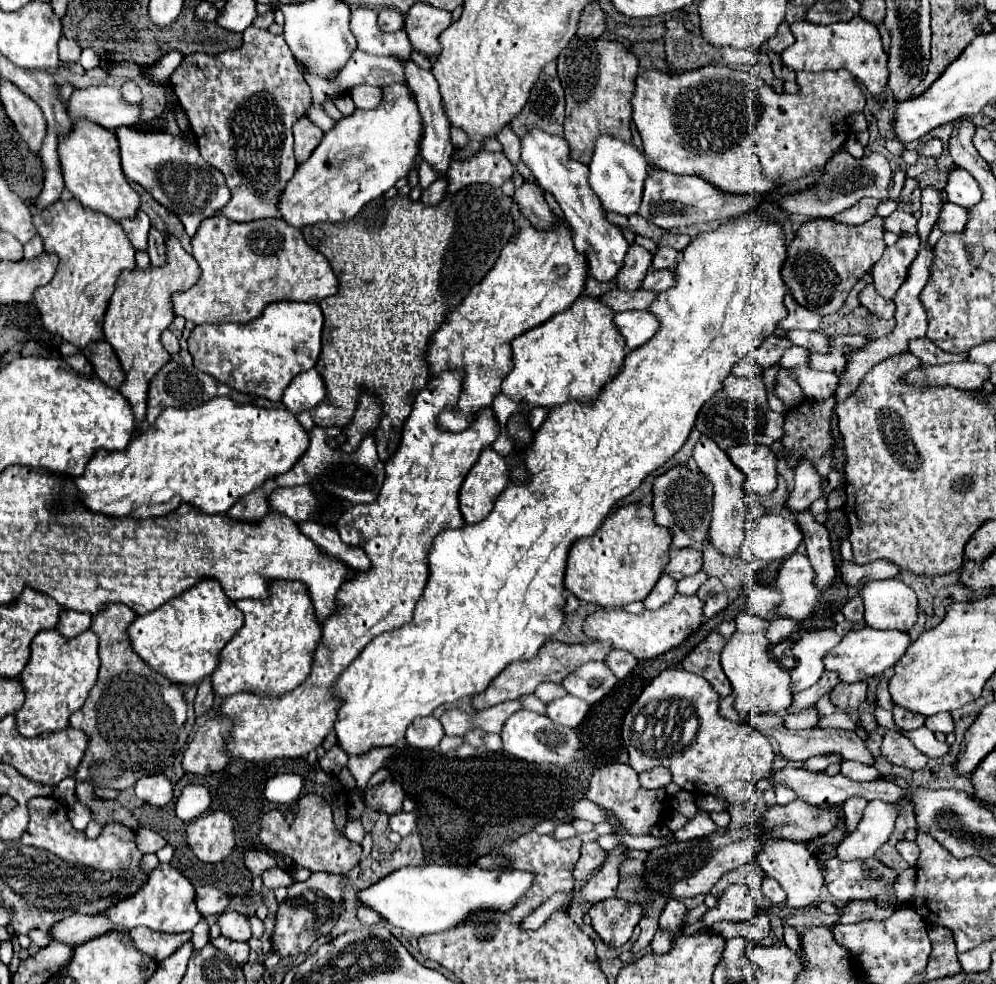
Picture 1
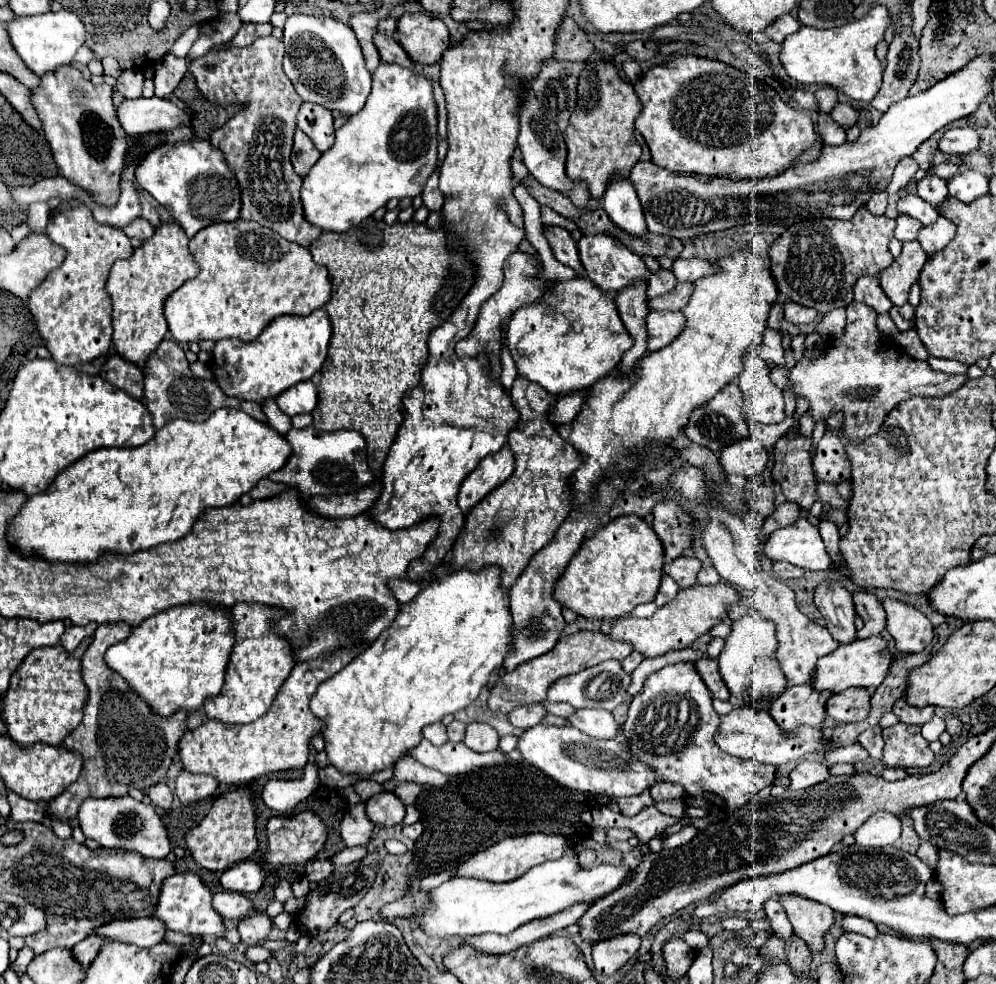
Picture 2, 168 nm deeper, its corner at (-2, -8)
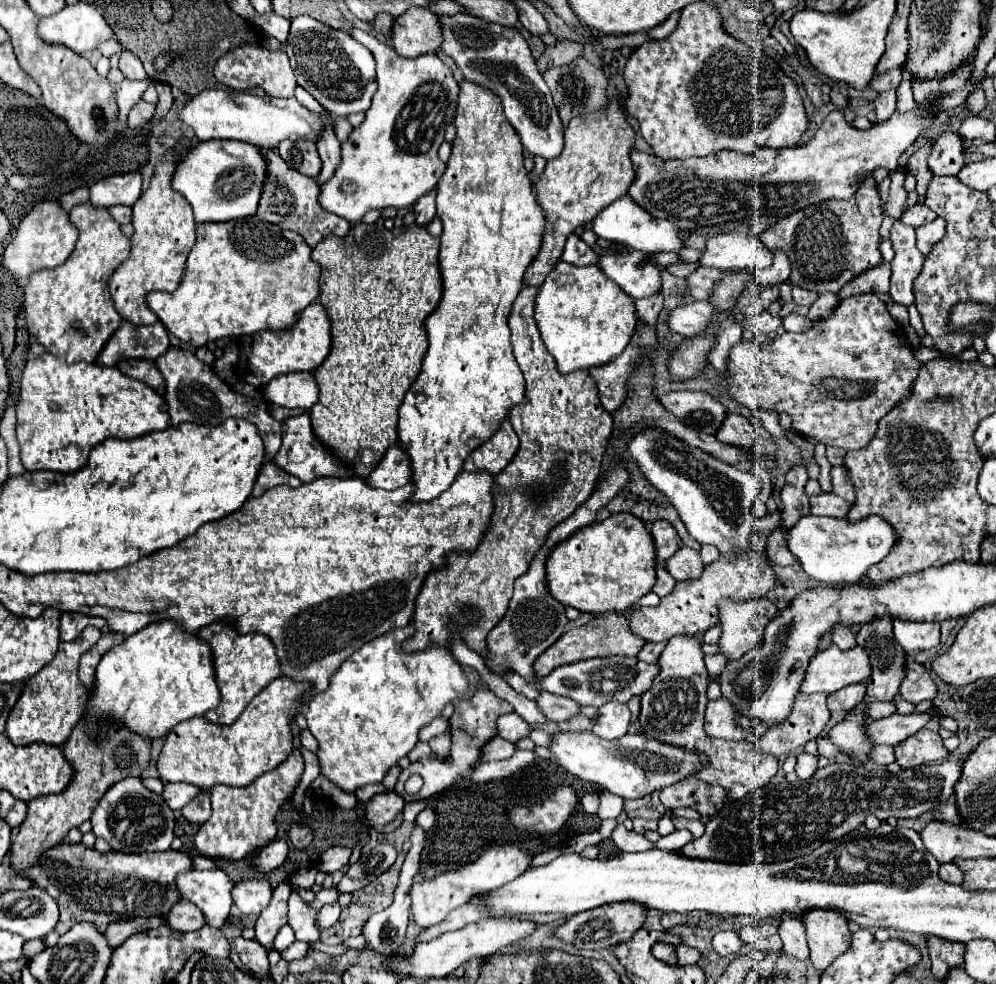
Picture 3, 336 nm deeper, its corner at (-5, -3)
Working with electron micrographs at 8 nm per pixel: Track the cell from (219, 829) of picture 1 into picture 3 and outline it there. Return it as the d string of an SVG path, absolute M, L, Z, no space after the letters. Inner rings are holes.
M293 749L293 753L285 763L281 763L267 775L261 775L259 779L255 779L255 783L249 783L247 787L227 787L227 785L211 787L209 791L213 801L213 813L209 821L205 821L199 827L195 835L197 851L209 859L237 861L265 847L277 835L275 829L277 809L295 791L301 773L303 773L303 757L299 749Z

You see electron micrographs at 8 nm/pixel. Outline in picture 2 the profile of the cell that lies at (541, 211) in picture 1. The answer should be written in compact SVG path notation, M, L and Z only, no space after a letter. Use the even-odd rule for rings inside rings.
M546 226L544 234L552 246L554 258L564 264L570 266L576 274L584 274L584 266L578 258L578 248L576 248L576 240L570 236L570 232L566 232L560 226Z

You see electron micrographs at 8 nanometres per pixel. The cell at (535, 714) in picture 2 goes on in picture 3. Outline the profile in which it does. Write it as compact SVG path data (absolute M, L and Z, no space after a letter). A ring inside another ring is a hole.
M539 689L539 697L537 697L537 705L541 709L541 713L549 719L549 721L565 721L573 715L579 713L579 705L573 699L567 697L559 697L553 693L547 693L543 689Z

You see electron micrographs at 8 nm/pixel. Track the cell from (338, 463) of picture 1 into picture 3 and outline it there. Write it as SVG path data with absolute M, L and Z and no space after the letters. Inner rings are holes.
M303 413L299 417L291 417L283 423L283 445L277 451L273 463L277 463L283 471L295 475L297 479L301 479L303 483L313 481L315 477L321 475L331 475L331 477L355 477L353 467L345 461L341 461L329 447L325 447L323 443L319 443L317 435L313 433L309 415Z

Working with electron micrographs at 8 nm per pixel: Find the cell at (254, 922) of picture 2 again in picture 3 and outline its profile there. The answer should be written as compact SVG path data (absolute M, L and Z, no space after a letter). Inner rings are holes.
M281 883L271 897L271 903L259 913L259 919L255 923L255 939L269 947L277 935L277 931L287 923L287 899L289 899L289 887L287 883Z

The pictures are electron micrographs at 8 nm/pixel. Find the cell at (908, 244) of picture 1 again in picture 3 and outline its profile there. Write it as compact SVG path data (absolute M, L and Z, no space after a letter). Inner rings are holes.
M895 221L891 227L891 239L895 247L895 259L891 263L891 297L895 303L911 305L913 303L913 281L921 273L925 255L915 245L915 229Z

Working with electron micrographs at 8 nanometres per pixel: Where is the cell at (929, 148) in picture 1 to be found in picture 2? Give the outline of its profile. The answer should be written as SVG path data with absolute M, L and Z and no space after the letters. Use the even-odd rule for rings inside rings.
M970 126L948 130L948 132L942 136L940 144L938 144L938 148L940 148L944 154L950 154L950 156L968 154L968 152L972 152L972 150L978 150L978 146L980 146L980 134L978 134L974 128L970 128Z

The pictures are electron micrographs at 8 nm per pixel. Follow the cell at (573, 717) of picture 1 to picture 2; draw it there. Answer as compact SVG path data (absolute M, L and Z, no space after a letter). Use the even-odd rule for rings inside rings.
M602 708L596 710L578 710L572 718L568 718L570 724L584 734L592 738L614 738L618 732L618 722L614 720L614 714Z

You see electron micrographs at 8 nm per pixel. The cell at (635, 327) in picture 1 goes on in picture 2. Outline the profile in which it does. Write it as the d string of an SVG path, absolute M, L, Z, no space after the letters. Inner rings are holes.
M656 312L648 314L648 352L656 352L672 344L684 328L686 316L682 312Z

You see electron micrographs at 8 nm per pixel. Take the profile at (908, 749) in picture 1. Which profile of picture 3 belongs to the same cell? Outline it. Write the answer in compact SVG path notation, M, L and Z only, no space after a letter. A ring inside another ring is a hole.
M931 719L927 727L907 737L907 741L895 745L895 759L903 769L925 765L931 761L943 761L949 757L949 751L943 747L943 741L937 733L939 723Z

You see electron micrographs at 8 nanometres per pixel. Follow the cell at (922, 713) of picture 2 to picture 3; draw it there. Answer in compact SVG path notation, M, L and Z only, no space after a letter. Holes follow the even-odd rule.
M907 661L907 675L901 683L899 693L911 705L917 705L923 701L933 701L937 697L937 689L931 681L929 671L915 661Z

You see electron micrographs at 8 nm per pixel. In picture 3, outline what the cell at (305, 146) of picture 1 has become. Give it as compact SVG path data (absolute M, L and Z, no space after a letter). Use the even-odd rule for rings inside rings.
M283 141L283 143L279 143L277 149L279 149L279 155L285 159L285 163L291 169L317 179L317 175L321 171L321 159L319 159L315 143Z

